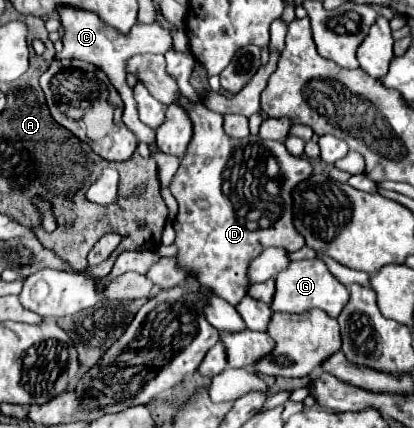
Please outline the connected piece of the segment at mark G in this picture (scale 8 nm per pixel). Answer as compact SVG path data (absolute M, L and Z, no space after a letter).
M310 259L310 261L292 261L288 269L276 275L276 293L270 307L272 311L282 313L302 313L316 307L326 311L330 317L338 317L346 303L348 303L348 289L328 271L324 261Z

